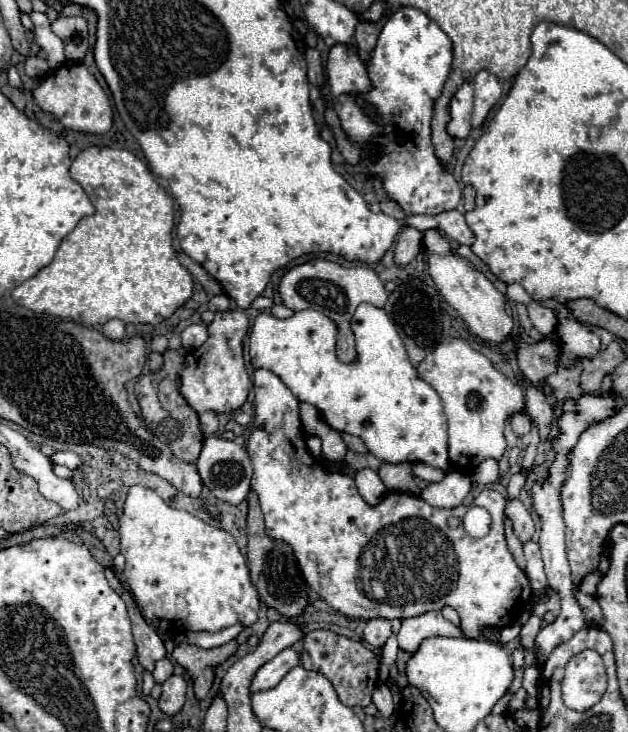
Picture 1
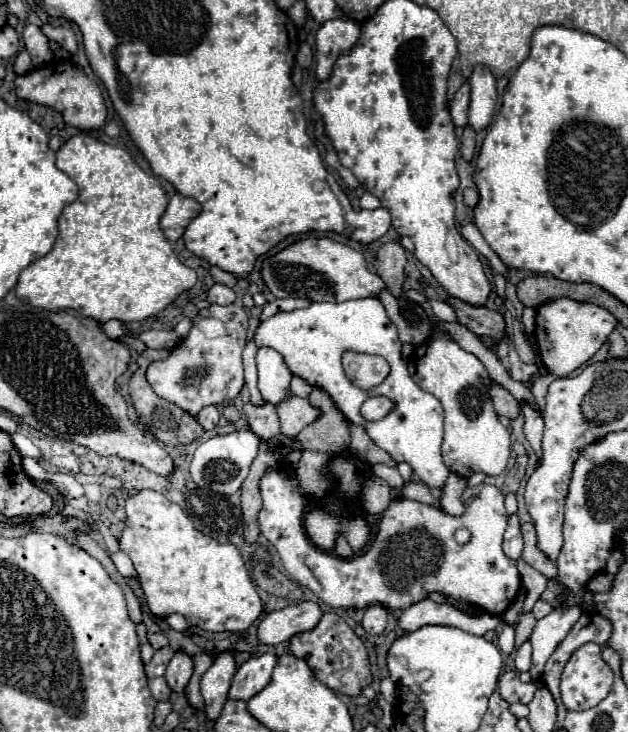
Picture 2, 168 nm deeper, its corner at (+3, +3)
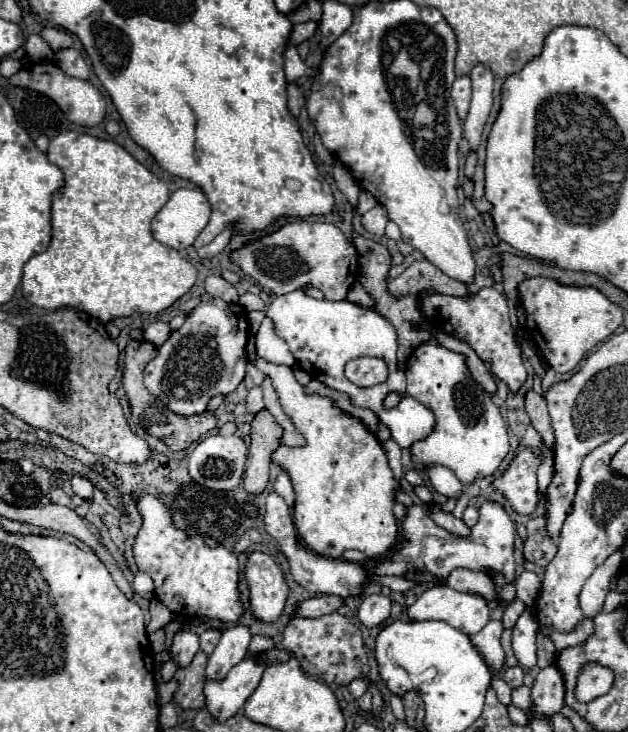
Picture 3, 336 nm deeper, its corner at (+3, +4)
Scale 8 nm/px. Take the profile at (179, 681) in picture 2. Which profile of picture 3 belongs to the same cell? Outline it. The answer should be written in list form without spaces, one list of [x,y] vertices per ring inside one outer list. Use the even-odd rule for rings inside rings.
[[[178,632],[174,636],[170,654],[180,666],[188,666],[194,658],[194,654],[200,650],[200,638],[194,632]]]

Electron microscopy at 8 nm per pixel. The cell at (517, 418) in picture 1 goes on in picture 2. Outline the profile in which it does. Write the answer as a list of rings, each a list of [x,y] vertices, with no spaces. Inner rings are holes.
[[[492,385],[490,395],[492,395],[492,403],[494,403],[494,409],[496,409],[498,415],[504,415],[508,419],[516,419],[520,415],[518,401],[504,387]]]

